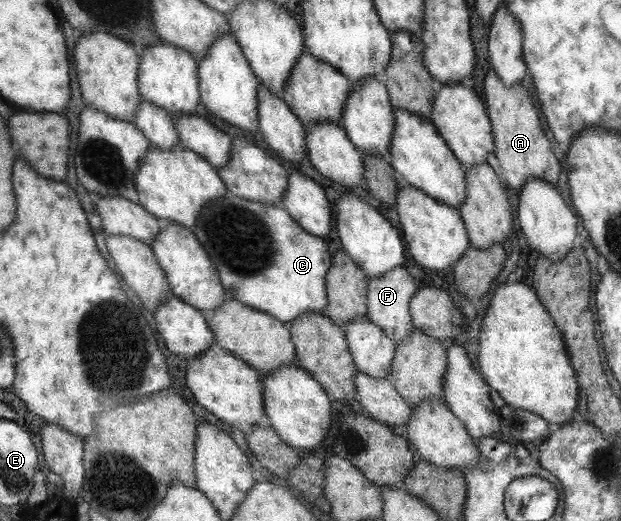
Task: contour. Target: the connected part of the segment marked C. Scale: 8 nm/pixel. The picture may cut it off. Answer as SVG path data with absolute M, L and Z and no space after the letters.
M227 192L225 196L207 202L199 210L193 231L199 235L199 243L211 251L214 266L219 267L218 277L223 279L222 287L227 287L226 299L235 299L256 311L267 313L286 326L303 313L325 313L325 281L329 271L327 249L319 236L313 237L303 230L280 205L246 200Z

